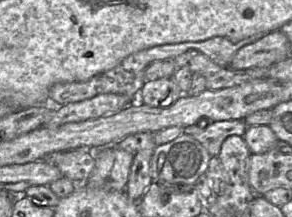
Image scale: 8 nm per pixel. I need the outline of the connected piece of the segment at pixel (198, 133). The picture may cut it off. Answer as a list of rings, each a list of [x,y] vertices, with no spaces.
[[[243,119],[199,122],[192,126],[188,132],[195,138],[210,154],[211,157],[218,156],[222,143],[232,135],[243,136],[249,126]]]

